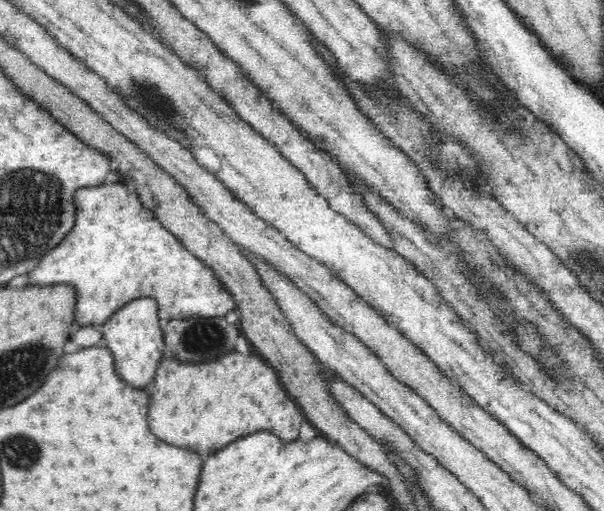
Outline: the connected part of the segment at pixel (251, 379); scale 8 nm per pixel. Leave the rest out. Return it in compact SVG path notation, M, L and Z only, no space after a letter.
M233 349L213 362L187 364L177 356L164 355L154 378L153 398L149 408L149 428L163 442L179 448L195 448L195 452L207 458L209 454L222 449L239 436L266 429L275 432L284 441L297 440L304 421L304 412L282 386L278 372L262 356L237 352Z

